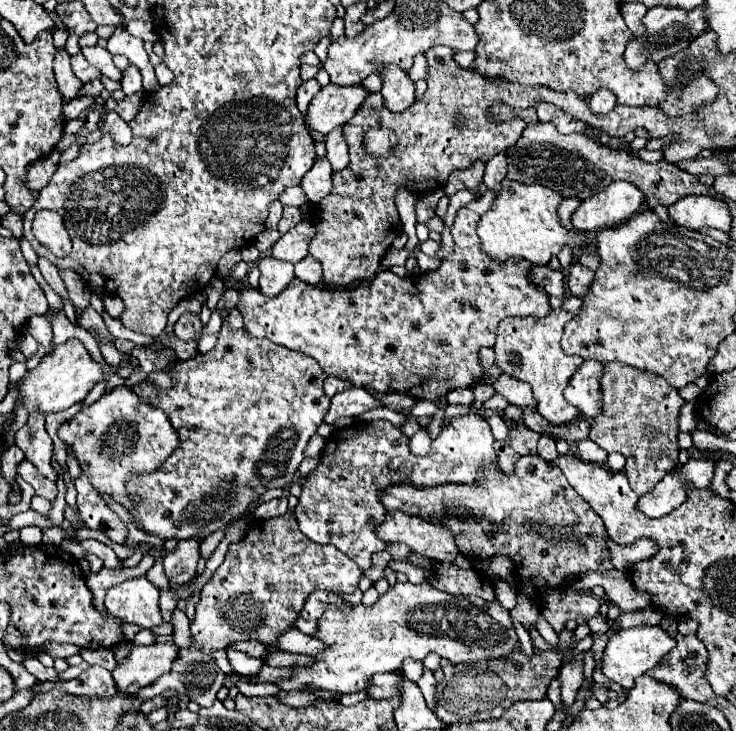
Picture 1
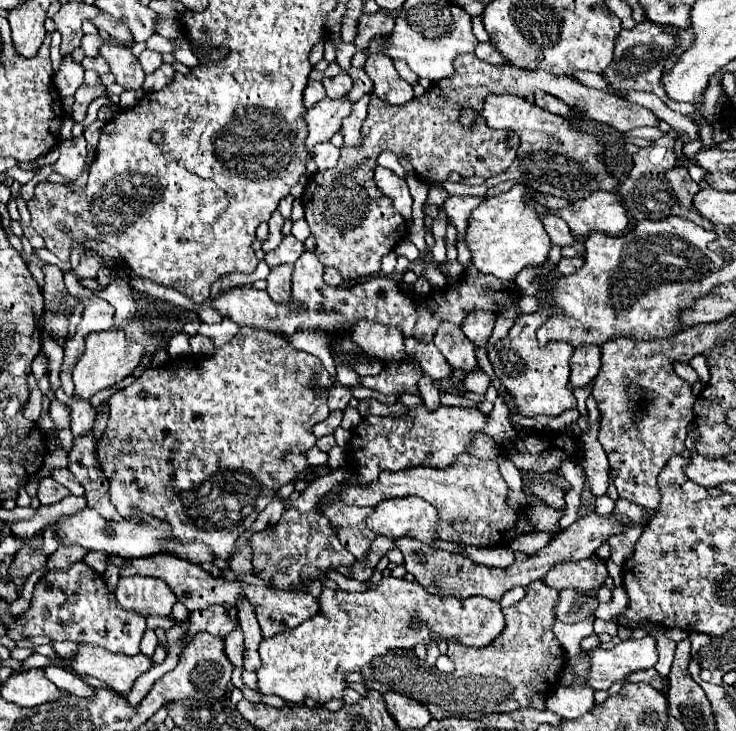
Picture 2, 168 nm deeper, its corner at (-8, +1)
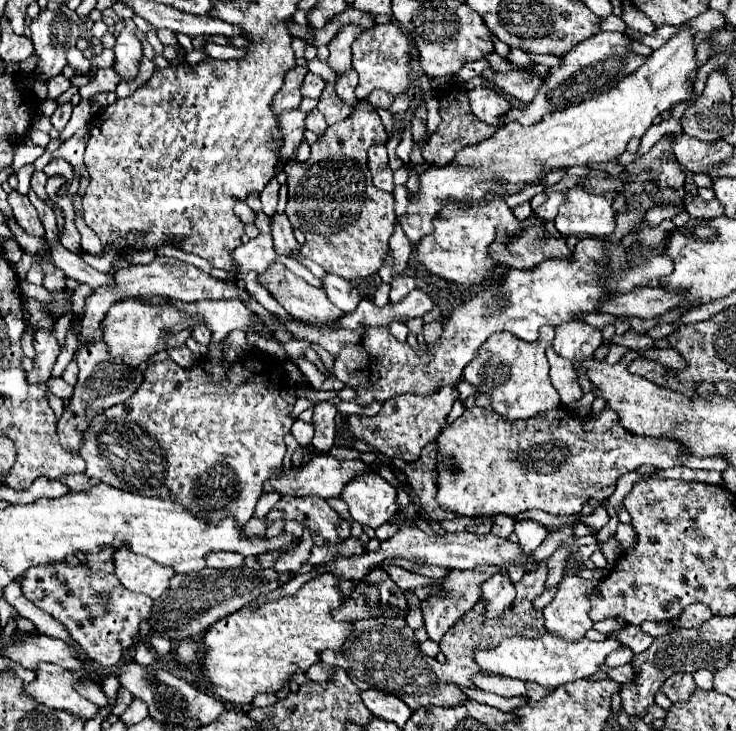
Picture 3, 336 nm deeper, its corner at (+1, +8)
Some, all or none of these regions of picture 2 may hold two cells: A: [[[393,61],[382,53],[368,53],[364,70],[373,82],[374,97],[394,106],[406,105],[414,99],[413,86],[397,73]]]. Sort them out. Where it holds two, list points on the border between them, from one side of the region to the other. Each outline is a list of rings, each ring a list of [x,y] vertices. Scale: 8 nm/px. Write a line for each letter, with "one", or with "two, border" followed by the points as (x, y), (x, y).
A: one

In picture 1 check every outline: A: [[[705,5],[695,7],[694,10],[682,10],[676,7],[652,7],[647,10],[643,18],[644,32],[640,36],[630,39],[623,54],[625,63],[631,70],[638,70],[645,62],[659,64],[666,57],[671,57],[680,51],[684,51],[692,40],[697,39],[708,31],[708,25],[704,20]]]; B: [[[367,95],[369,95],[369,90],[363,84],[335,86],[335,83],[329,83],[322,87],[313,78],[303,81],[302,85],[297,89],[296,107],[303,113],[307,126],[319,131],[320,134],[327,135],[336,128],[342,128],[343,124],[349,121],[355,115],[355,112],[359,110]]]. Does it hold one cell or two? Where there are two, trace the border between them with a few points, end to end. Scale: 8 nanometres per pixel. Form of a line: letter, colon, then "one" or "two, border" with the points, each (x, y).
A: one
B: two, border (321, 86), (312, 97), (305, 117)

